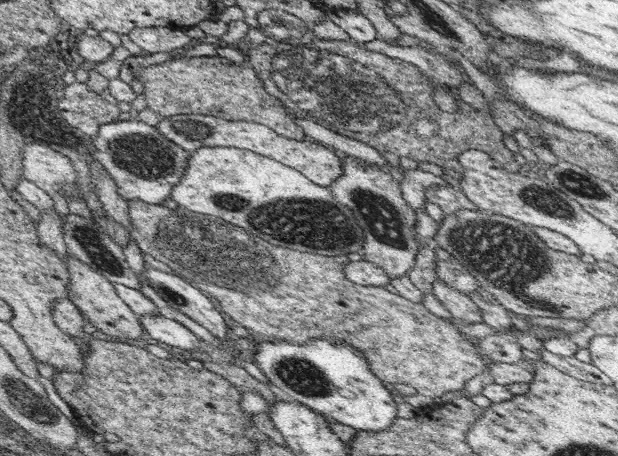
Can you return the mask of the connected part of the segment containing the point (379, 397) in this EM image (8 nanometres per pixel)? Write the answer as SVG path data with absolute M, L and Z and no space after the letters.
M320 337L304 345L292 345L288 341L276 343L269 339L260 343L254 358L280 396L304 404L357 431L384 431L398 418L394 392L384 388L383 382L368 367L368 359L352 345Z

